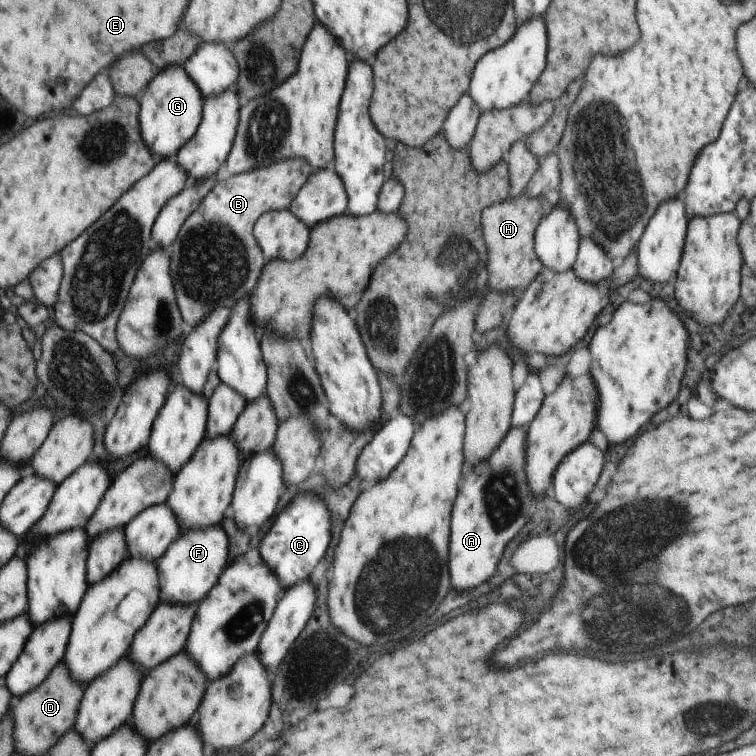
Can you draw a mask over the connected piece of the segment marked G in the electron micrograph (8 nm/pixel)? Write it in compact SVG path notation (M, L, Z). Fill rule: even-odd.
M177 64L155 71L149 86L139 96L139 100L143 140L147 142L151 154L157 159L173 158L185 142L188 142L197 132L205 105L203 94L195 86L195 82L191 82L191 78L183 70L183 65Z

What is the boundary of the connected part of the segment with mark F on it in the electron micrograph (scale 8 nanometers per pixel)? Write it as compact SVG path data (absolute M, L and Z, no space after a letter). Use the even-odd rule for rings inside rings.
M205 526L183 531L156 559L159 570L159 602L189 606L198 604L213 588L223 573L227 558L227 538L221 526Z

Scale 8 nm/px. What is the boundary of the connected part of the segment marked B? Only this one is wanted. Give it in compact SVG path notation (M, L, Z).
M285 158L285 162L275 162L275 164L269 164L269 166L261 166L261 168L255 168L255 170L249 170L249 172L243 172L233 175L225 175L218 180L211 190L201 199L199 206L191 212L191 214L183 221L183 224L179 227L179 238L175 237L174 242L171 242L171 278L175 278L175 298L179 298L179 310L183 310L183 322L187 322L189 328L199 324L203 321L203 318L219 308L219 306L225 306L225 308L231 308L235 305L235 302L241 300L245 296L250 296L253 292L253 286L255 286L255 280L258 280L258 277L261 276L262 269L265 267L265 256L262 254L258 243L254 238L254 225L257 224L257 220L262 216L263 213L269 211L283 210L283 208L289 209L290 201L294 200L294 197L297 196L297 192L302 188L303 185L309 180L310 174L313 172L311 166L309 166L307 160L303 158Z

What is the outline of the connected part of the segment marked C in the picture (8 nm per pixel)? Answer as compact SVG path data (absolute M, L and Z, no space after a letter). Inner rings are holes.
M297 494L279 512L279 516L275 516L275 522L271 524L267 534L263 536L263 540L260 540L258 550L260 559L275 572L275 576L279 578L284 591L287 587L293 586L293 584L297 584L297 582L301 582L305 578L309 578L309 574L313 572L313 568L317 566L317 562L321 560L325 550L327 550L330 538L329 526L329 512L327 512L325 504L321 504L321 500L317 500L313 494Z

